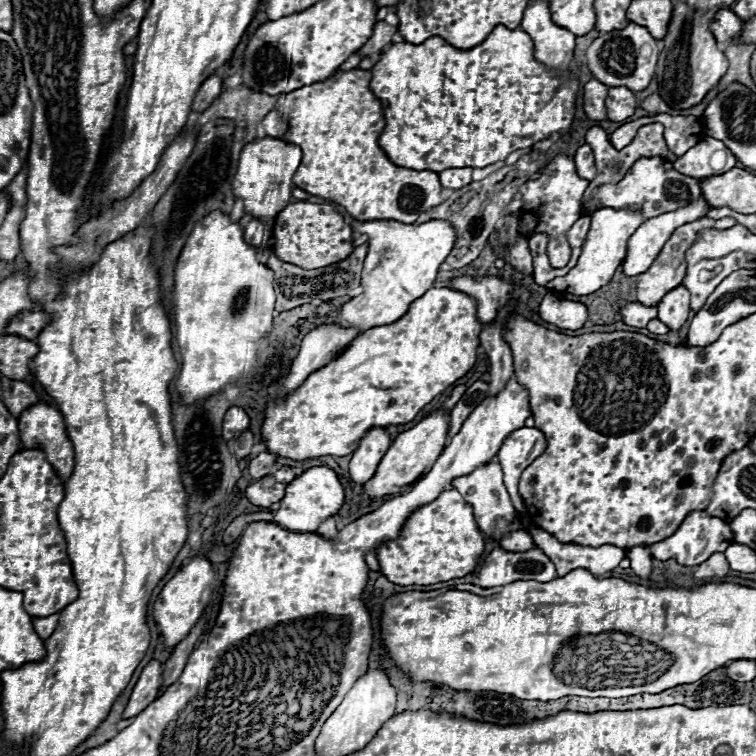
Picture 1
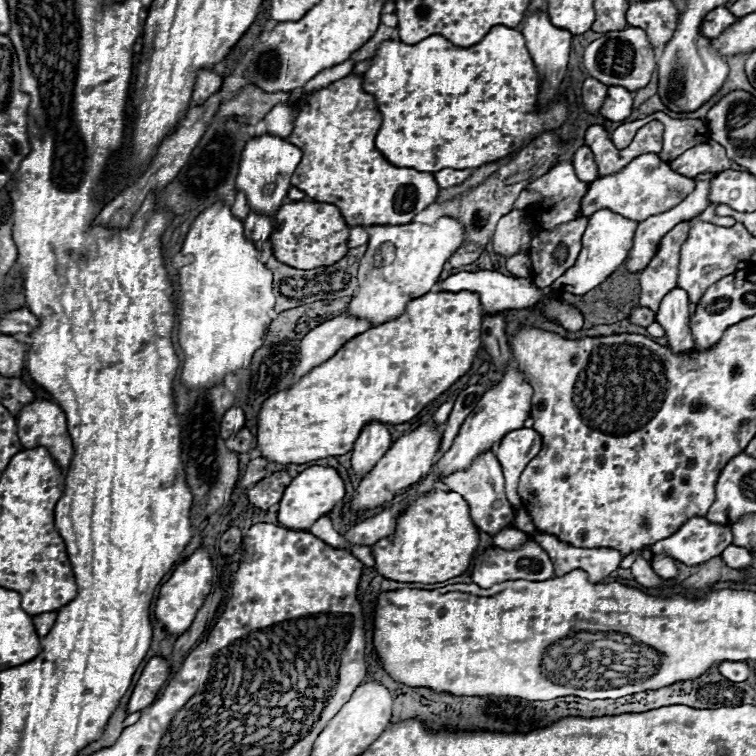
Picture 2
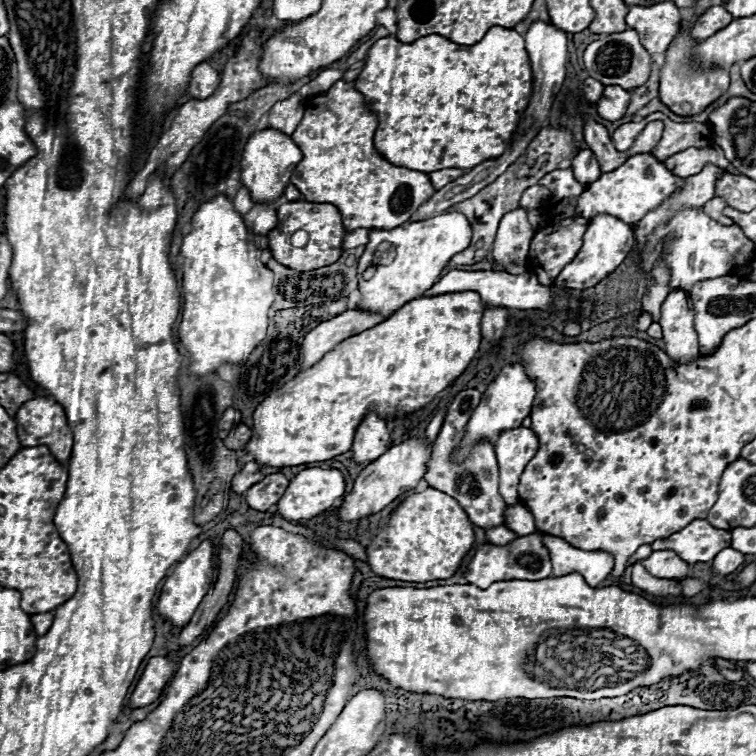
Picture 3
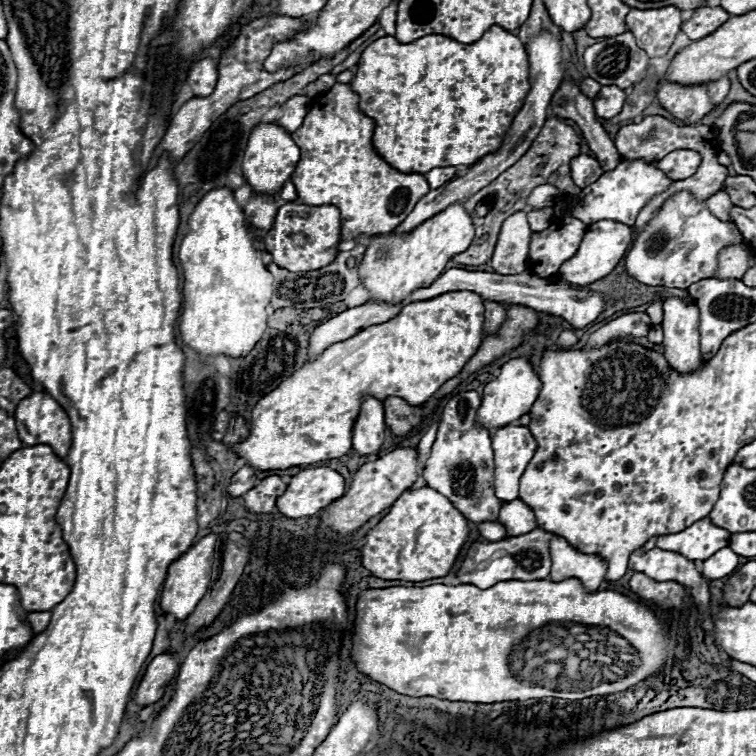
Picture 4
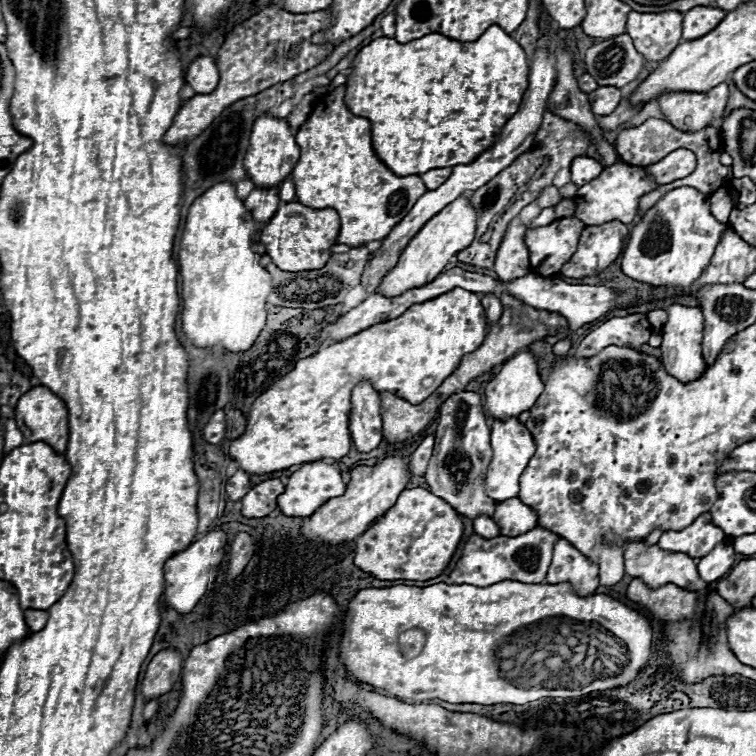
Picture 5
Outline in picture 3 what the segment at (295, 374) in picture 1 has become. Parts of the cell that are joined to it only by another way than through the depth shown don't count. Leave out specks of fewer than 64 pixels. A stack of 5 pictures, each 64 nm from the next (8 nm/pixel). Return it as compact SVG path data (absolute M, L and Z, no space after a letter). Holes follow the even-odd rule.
M346 310L338 316L334 316L332 320L320 322L314 330L310 330L304 338L302 344L302 368L306 370L310 366L314 366L316 362L322 360L322 356L326 356L330 350L334 350L334 346L338 346L344 338L356 336L376 324L380 324L382 318L380 314L372 314L372 312L362 312L362 310Z

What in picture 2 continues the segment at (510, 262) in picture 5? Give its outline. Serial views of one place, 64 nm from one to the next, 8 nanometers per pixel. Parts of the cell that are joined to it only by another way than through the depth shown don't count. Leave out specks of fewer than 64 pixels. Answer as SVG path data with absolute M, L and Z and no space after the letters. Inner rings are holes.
M512 210L496 226L494 250L500 256L512 256L520 250L528 250L532 236L534 226L526 218L526 210Z

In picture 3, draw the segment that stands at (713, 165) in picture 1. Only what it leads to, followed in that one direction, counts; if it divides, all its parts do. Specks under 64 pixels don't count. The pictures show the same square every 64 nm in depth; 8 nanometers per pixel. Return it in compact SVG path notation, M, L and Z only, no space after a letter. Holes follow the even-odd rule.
M710 146L710 148L686 148L682 152L678 152L676 156L670 156L668 160L664 160L666 168L674 174L678 174L680 178L688 178L698 174L704 166L708 166L708 162L716 164L718 168L726 168L730 162L724 158L722 148L720 146Z

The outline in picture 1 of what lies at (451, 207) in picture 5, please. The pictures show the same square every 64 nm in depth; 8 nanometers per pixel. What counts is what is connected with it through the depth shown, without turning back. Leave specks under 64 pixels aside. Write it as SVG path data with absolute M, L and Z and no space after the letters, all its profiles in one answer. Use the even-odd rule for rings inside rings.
M334 204L334 208L346 218L346 222L356 232L368 234L370 248L362 270L364 292L346 302L330 322L342 328L356 328L358 332L396 322L406 314L414 298L420 298L430 286L434 286L434 280L438 276L438 266L446 260L446 256L454 248L452 226L448 222L438 222L438 220L430 220L424 224L378 222L378 220L362 222L362 220L352 220L352 216L342 206Z

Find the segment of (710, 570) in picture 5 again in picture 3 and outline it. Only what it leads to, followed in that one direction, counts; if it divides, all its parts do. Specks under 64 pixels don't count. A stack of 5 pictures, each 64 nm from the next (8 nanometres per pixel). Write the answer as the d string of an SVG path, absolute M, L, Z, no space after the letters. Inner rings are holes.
M726 548L726 550L718 552L718 556L712 560L712 572L730 574L736 568L740 568L742 564L744 564L744 554L734 548Z

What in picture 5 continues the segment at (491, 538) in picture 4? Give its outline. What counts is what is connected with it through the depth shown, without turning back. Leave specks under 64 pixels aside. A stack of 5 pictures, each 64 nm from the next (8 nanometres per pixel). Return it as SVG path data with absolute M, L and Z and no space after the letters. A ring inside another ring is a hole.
M478 516L474 520L474 530L482 538L496 538L496 536L500 536L500 528L496 526L496 522L490 516Z

